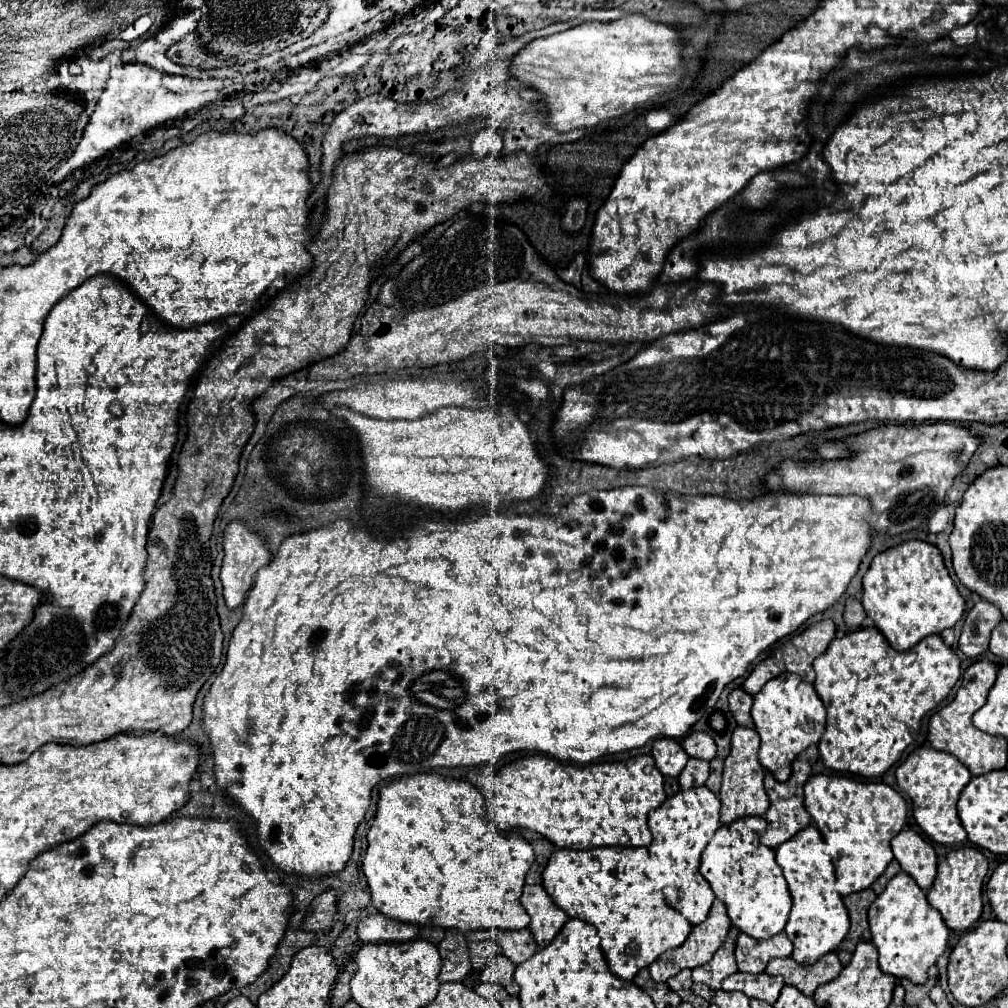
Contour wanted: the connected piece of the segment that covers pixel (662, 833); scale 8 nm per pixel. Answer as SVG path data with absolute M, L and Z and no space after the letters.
M697 787L697 789L675 793L663 805L659 805L649 813L649 829L653 833L653 841L647 846L649 857L645 861L643 873L653 881L653 885L659 891L667 885L677 887L679 899L673 907L691 925L705 921L711 903L715 899L711 885L699 873L699 857L703 849L709 845L709 841L713 839L713 835L717 833L717 829L721 827L719 811L721 811L719 797L707 787Z

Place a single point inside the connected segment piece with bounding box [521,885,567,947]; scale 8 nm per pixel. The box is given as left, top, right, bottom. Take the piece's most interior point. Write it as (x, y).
(547, 919)

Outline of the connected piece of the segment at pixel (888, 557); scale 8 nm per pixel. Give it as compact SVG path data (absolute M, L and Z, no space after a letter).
M905 541L873 557L863 577L863 607L875 627L897 651L907 651L921 639L953 627L965 613L965 601L957 591L941 551L925 541Z

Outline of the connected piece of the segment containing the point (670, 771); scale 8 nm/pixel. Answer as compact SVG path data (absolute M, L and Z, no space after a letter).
M669 737L657 739L657 741L653 743L651 755L655 757L657 769L659 769L663 775L671 775L671 777L677 777L677 775L681 773L681 769L685 767L687 759L689 759L687 753L681 749L679 741L669 739Z

